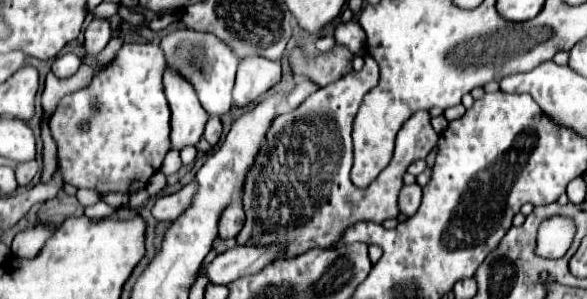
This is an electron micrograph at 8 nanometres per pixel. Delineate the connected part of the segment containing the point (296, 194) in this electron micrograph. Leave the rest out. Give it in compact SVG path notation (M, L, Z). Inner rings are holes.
M365 56L361 72L351 72L319 88L297 110L273 120L255 168L245 180L243 204L247 220L237 236L239 244L265 246L283 240L287 242L287 256L293 258L309 248L331 248L343 230L355 222L369 220L381 224L387 218L399 216L397 194L403 186L403 174L413 160L425 158L431 152L439 134L433 130L427 110L415 112L397 133L391 162L375 182L367 188L351 184L351 126L363 96L377 84L379 66L371 56Z

